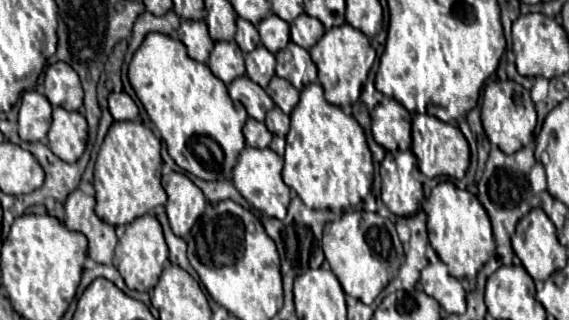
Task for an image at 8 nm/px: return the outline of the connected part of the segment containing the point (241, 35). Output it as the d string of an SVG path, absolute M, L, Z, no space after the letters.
M238 21L238 33L236 33L236 43L240 47L244 47L242 51L252 51L256 45L258 45L258 33L256 29L248 23L248 21Z

